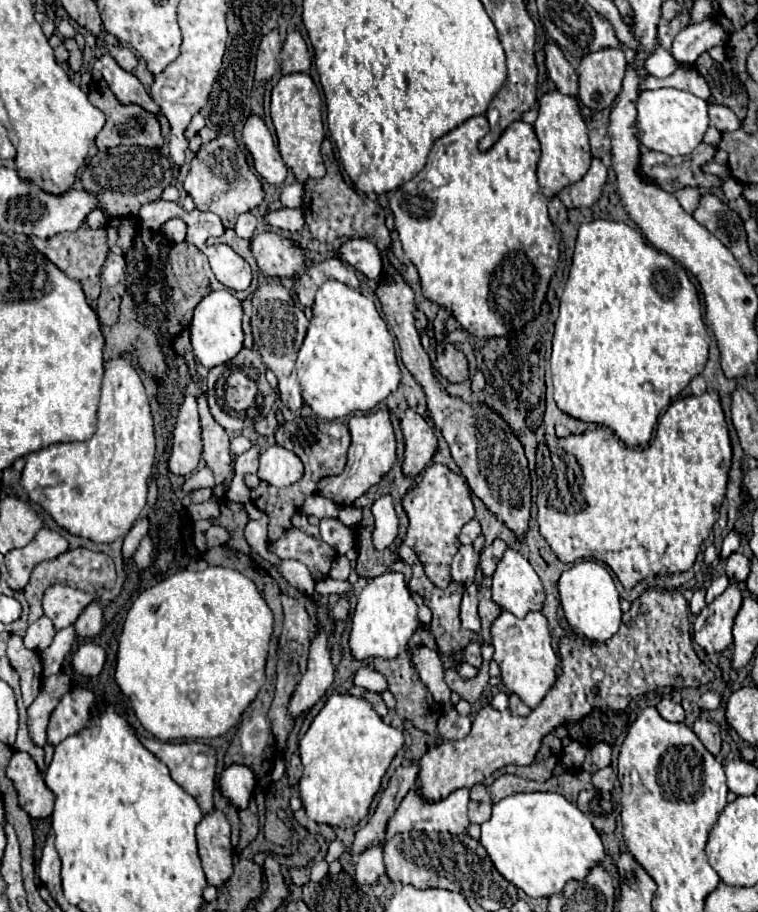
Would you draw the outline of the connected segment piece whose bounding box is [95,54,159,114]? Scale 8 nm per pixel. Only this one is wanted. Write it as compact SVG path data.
M103 54L101 58L97 58L95 68L101 72L101 78L107 82L121 104L137 104L151 114L159 114L159 106L151 100L143 84L131 72L123 70L111 54Z

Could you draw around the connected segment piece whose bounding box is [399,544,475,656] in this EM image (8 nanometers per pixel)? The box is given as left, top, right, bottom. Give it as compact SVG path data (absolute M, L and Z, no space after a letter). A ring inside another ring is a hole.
M401 544L401 548L399 548L399 556L401 556L403 562L407 562L407 564L413 568L413 578L411 578L411 582L409 582L411 594L421 596L423 604L429 606L431 612L433 612L433 620L431 620L429 628L431 628L431 634L433 634L433 638L435 638L437 650L439 650L441 654L445 654L445 656L453 656L455 652L463 652L465 646L475 640L475 634L473 634L473 632L467 632L465 628L461 628L461 620L459 620L459 604L461 604L461 596L463 596L463 590L465 590L465 588L463 588L461 584L455 584L455 582L451 582L451 584L449 584L447 588L443 588L443 590L437 588L435 584L431 584L431 580L429 580L429 578L425 576L425 572L423 572L423 564L419 562L417 554L415 554L409 546L405 546L405 544Z

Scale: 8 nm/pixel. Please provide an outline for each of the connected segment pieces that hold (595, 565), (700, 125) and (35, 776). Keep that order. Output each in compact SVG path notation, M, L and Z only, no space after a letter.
M581 560L559 578L559 600L571 630L593 642L605 642L617 634L621 624L619 594L609 570L595 560Z
M657 88L657 90L643 90L637 100L637 128L641 134L641 144L649 150L657 150L669 156L691 154L695 146L703 140L703 134L709 126L707 116L707 102L697 98L687 90L677 88Z
M13 752L7 766L7 776L15 784L21 808L31 818L47 818L53 812L55 794L45 786L43 774L27 752Z

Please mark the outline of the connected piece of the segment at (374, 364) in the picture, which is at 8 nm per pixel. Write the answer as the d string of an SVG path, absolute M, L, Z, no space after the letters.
M327 280L315 296L313 318L297 356L297 376L301 382L305 404L309 404L311 410L325 420L343 418L357 410L369 412L391 392L395 392L401 380L401 370L395 358L393 336L389 334L385 320L379 316L373 300L337 280Z

